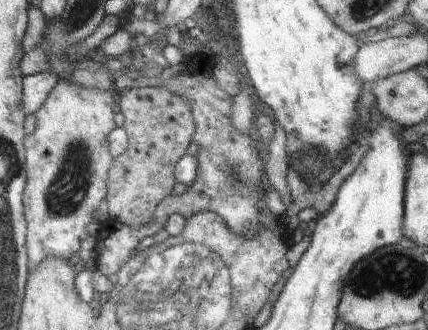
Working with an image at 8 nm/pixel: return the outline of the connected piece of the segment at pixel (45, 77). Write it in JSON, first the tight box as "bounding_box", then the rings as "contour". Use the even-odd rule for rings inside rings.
{"bounding_box":[22,71,60,115],"contour":[[[50,71],[23,76],[22,106],[26,115],[36,114],[46,97],[52,92],[58,79],[60,77]]]}

